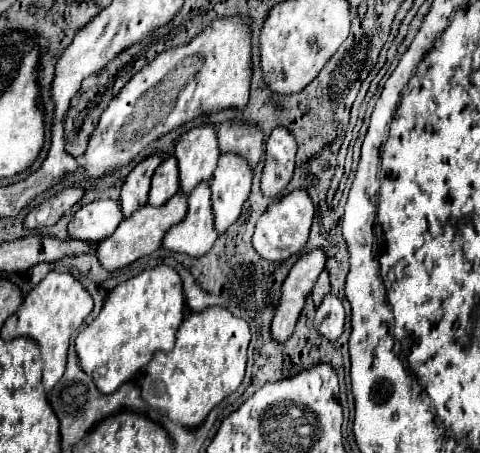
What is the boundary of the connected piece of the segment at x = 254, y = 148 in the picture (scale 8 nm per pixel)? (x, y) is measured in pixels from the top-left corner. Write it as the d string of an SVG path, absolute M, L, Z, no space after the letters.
M224 122L218 128L218 144L222 154L238 154L256 168L262 156L262 130L254 124Z

